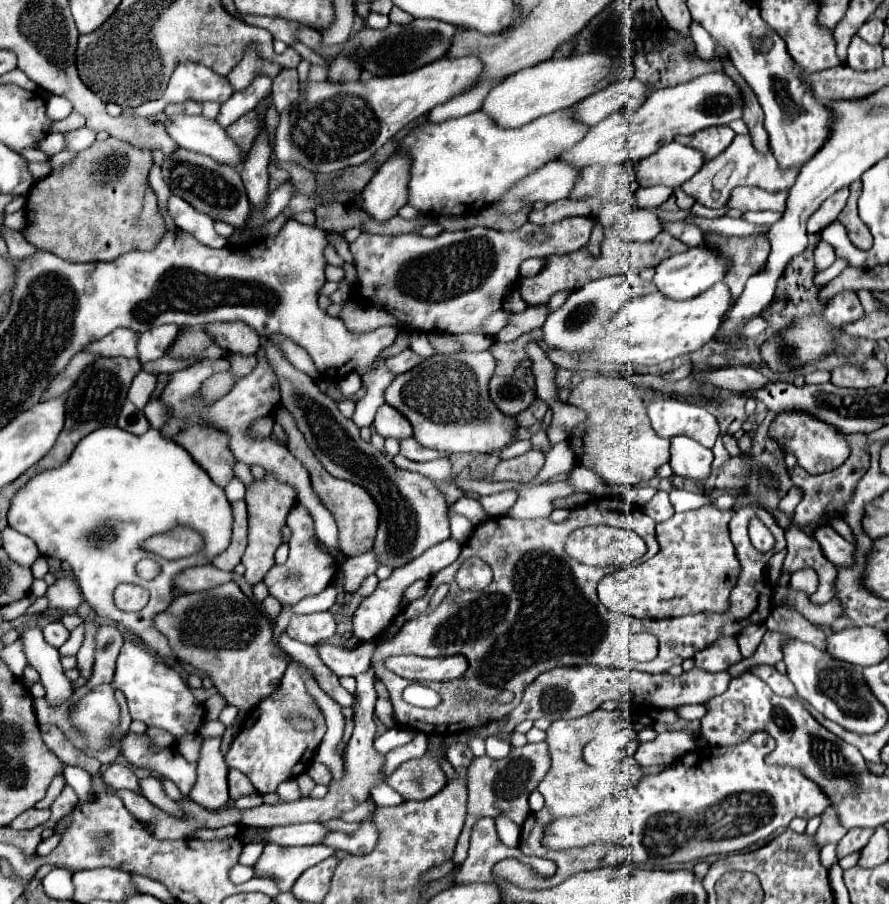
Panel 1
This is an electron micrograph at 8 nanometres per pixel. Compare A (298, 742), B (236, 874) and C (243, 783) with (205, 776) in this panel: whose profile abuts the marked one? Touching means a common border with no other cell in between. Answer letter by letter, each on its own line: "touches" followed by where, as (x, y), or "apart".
A: touches (225, 761)
B: apart
C: touches (227, 785)

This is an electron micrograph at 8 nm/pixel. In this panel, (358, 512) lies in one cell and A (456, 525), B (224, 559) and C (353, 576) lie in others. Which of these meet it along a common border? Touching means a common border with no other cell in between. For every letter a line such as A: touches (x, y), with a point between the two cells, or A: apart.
A: apart
B: apart
C: touches (359, 554)

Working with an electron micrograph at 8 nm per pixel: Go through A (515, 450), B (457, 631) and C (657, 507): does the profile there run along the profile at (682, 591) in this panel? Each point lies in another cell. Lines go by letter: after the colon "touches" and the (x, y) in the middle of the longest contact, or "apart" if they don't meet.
A: apart
B: touches (657, 540)
C: touches (666, 519)

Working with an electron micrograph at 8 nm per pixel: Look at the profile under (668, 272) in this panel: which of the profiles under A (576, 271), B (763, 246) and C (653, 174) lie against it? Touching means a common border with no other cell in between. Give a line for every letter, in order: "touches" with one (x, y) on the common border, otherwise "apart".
A: touches (671, 255)
B: touches (722, 255)
C: apart

